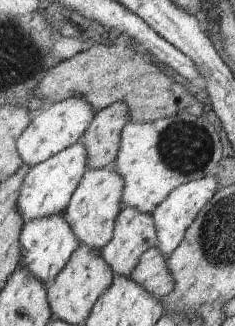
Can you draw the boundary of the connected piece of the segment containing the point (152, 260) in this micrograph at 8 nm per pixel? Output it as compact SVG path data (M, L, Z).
M157 247L149 249L133 270L131 278L155 298L163 298L175 290L175 278L169 270L169 256Z

